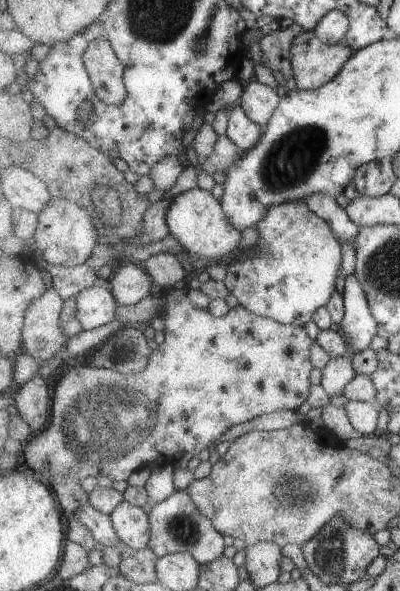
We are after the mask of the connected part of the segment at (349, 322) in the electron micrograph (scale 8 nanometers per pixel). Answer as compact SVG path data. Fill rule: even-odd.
M355 273L345 278L343 289L345 299L346 318L344 318L344 332L354 338L356 346L361 352L370 348L372 340L378 335L379 323L372 314L368 294L360 284Z

